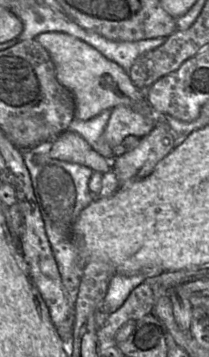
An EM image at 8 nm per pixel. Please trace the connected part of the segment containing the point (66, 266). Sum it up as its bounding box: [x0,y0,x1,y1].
[22,141,96,307]

